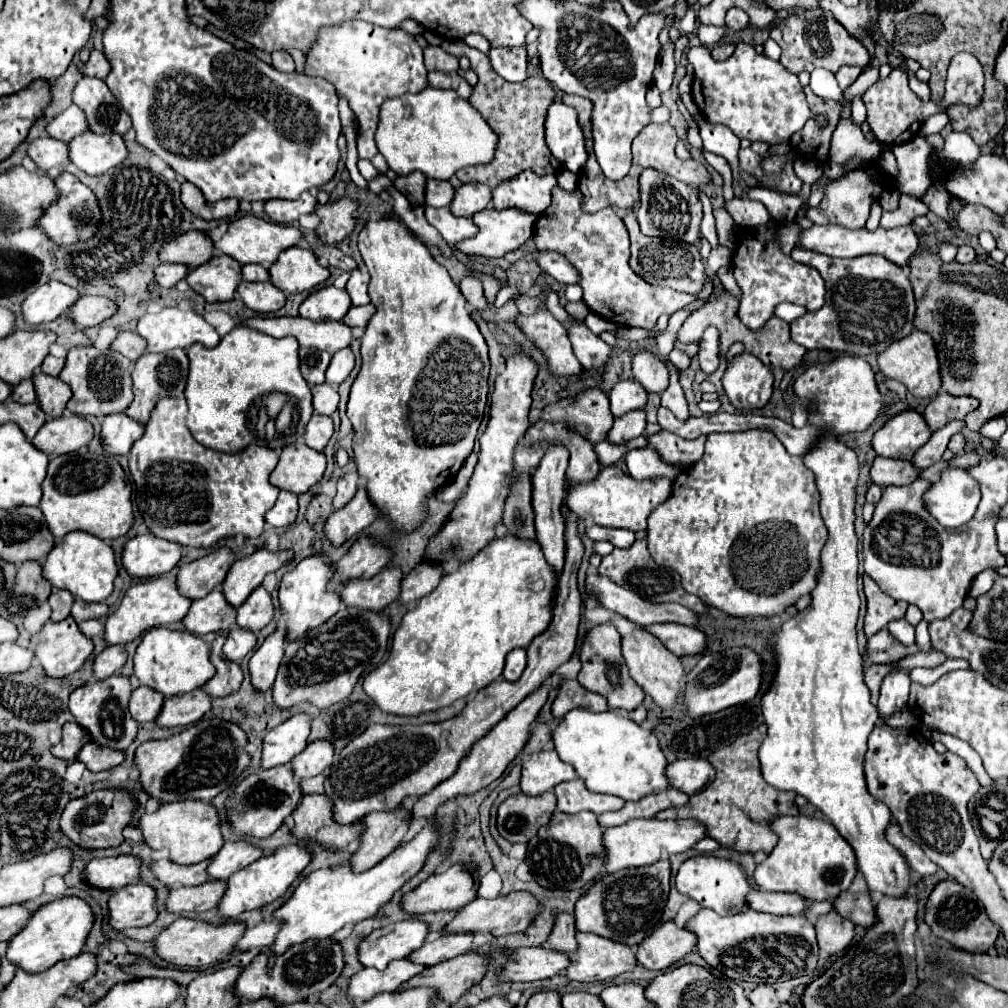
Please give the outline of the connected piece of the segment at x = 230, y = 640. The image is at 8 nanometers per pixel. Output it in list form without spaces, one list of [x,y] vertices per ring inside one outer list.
[[[235,628],[227,634],[227,642],[223,644],[223,654],[231,662],[243,660],[257,644],[257,638],[253,632],[247,632],[243,628]]]

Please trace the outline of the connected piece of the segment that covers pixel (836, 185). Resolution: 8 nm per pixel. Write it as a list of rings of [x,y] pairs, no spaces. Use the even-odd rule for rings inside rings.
[[[869,166],[869,170],[853,170],[851,174],[845,174],[839,180],[833,180],[825,188],[821,206],[815,210],[807,210],[807,218],[813,224],[839,224],[839,226],[845,226],[849,230],[859,230],[865,226],[865,222],[869,218],[871,202],[877,200],[883,192],[881,182],[885,182],[885,180],[879,174],[877,166]]]

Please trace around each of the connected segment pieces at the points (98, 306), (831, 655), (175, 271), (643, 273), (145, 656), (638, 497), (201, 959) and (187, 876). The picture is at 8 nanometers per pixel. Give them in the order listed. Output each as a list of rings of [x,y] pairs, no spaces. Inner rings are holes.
[[[81,296],[71,308],[69,308],[69,318],[87,328],[87,326],[97,326],[103,320],[111,318],[115,314],[117,306],[105,298],[105,296]]]
[[[825,432],[825,438],[803,456],[805,466],[815,474],[815,484],[821,494],[821,516],[829,530],[827,544],[821,552],[821,574],[813,600],[807,610],[785,622],[771,638],[777,652],[777,674],[769,690],[761,698],[761,708],[767,724],[767,736],[759,748],[761,774],[767,784],[777,790],[791,790],[807,798],[847,840],[857,858],[857,872],[865,878],[871,894],[905,896],[913,884],[911,868],[905,856],[887,842],[885,830],[891,822],[891,812],[885,804],[867,792],[863,776],[863,756],[867,752],[867,736],[877,722],[877,708],[869,700],[869,688],[863,682],[863,656],[857,650],[855,624],[859,614],[857,594],[857,536],[855,536],[855,486],[859,478],[857,454],[837,438]]]
[[[159,264],[155,268],[155,282],[163,288],[173,288],[183,276],[187,276],[189,268],[181,264]]]
[[[627,210],[623,222],[625,222],[625,226],[629,230],[629,236],[631,236],[629,264],[631,264],[631,268],[637,276],[645,278],[649,284],[669,286],[673,290],[689,292],[689,294],[697,294],[703,288],[703,284],[705,284],[705,266],[701,262],[699,250],[693,244],[685,244],[685,242],[679,242],[679,240],[673,240],[673,238],[643,236],[633,210]]]
[[[153,628],[145,632],[133,656],[133,674],[139,678],[139,682],[163,696],[179,696],[201,688],[209,676],[213,676],[213,672],[215,668],[209,660],[209,646],[199,636],[189,632]]]
[[[603,466],[599,476],[591,482],[575,484],[571,486],[565,482],[565,500],[563,504],[579,518],[587,520],[587,516],[593,520],[593,524],[599,526],[613,526],[613,528],[627,528],[633,532],[647,530],[647,518],[665,498],[669,498],[672,492],[672,481],[659,477],[648,480],[633,480],[631,476],[625,476],[623,470],[617,466]]]
[[[177,918],[173,924],[169,924],[159,936],[155,936],[155,952],[165,962],[171,962],[181,968],[199,968],[199,966],[211,966],[221,962],[225,956],[231,954],[235,942],[243,936],[245,926],[237,922],[227,922],[221,926],[211,926],[207,922],[189,920],[189,918]]]
[[[155,858],[149,868],[153,876],[171,890],[177,886],[199,886],[207,882],[207,860],[193,866],[181,866],[167,858]]]

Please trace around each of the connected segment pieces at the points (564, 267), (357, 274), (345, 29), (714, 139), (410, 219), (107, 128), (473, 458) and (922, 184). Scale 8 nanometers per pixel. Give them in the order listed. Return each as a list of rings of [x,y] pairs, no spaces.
[[[535,252],[535,262],[545,274],[561,284],[575,284],[579,280],[577,270],[559,252]]]
[[[355,268],[351,272],[351,278],[347,282],[347,292],[351,296],[351,302],[353,306],[363,306],[363,304],[369,304],[369,294],[367,294],[367,286],[369,286],[369,274],[367,272],[361,272],[359,268]]]
[[[347,20],[345,24],[321,28],[313,48],[305,54],[305,74],[329,80],[339,96],[347,98],[353,110],[359,134],[359,158],[371,160],[377,154],[375,128],[379,120],[379,106],[385,98],[403,96],[405,92],[421,92],[427,88],[427,70],[423,64],[423,50],[403,30],[389,30],[361,20]]]
[[[701,116],[701,124],[699,124],[699,134],[703,138],[703,148],[707,152],[713,152],[717,156],[723,156],[733,172],[733,194],[735,198],[741,198],[743,190],[739,188],[739,180],[741,180],[741,168],[739,168],[739,138],[733,136],[725,126],[717,126],[707,122]]]
[[[393,186],[387,190],[393,198],[393,210],[399,216],[399,220],[415,234],[419,236],[425,244],[435,244],[437,248],[441,248],[445,252],[445,256],[453,256],[451,248],[445,244],[445,240],[441,240],[441,236],[437,236],[437,230],[425,220],[425,206],[413,206],[407,202],[407,198],[403,194],[399,194]]]
[[[81,78],[73,90],[73,104],[85,112],[91,132],[117,132],[123,136],[131,128],[131,118],[121,108],[121,104],[117,104],[105,80]]]
[[[471,454],[471,456],[467,458],[467,462],[463,464],[463,468],[459,470],[459,474],[455,476],[453,484],[441,488],[441,492],[437,492],[435,498],[441,500],[441,502],[455,502],[455,500],[459,500],[459,498],[463,496],[465,488],[467,488],[467,482],[469,482],[473,475],[475,464],[477,464],[477,454]]]
[[[915,136],[913,140],[893,146],[891,150],[899,164],[899,176],[896,178],[897,188],[903,194],[909,194],[911,198],[919,200],[931,186],[931,176],[929,176],[931,146],[929,142],[921,136]]]

